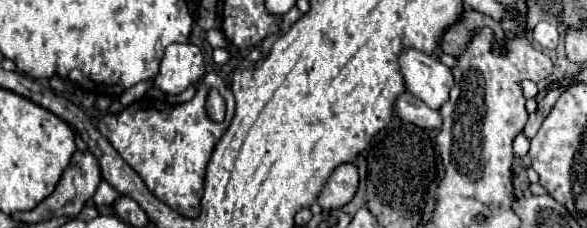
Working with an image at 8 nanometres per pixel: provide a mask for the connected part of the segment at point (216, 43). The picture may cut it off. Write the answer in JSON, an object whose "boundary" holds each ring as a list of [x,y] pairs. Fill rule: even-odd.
{"boundary":[[[210,29],[206,31],[206,41],[212,45],[212,47],[222,47],[222,49],[228,49],[230,43],[226,41],[224,33],[220,29]]]}

